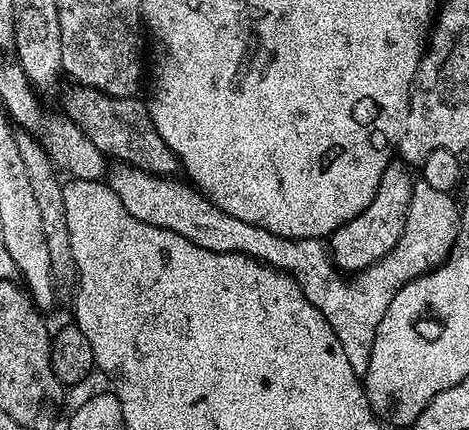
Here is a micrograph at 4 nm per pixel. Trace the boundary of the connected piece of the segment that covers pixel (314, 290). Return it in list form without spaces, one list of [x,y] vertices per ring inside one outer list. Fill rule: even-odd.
[[[125,164],[117,168],[116,189],[120,204],[124,204],[126,211],[136,216],[136,220],[144,220],[144,224],[152,224],[168,232],[176,232],[192,240],[192,244],[200,244],[200,248],[221,254],[245,254],[247,258],[255,258],[264,266],[272,266],[290,275],[306,299],[321,312],[324,320],[328,320],[332,332],[336,332],[344,348],[344,356],[348,358],[352,372],[359,376],[365,375],[368,368],[372,344],[376,340],[376,328],[380,328],[380,320],[384,320],[384,312],[388,312],[392,296],[396,296],[404,284],[436,269],[450,257],[450,252],[444,252],[443,255],[442,250],[410,250],[410,242],[398,242],[396,248],[392,248],[392,252],[388,252],[388,256],[384,256],[381,262],[357,271],[353,275],[354,282],[345,282],[342,279],[345,277],[335,266],[323,239],[289,238],[264,232],[264,228],[256,228],[256,224],[228,216],[228,212],[212,204],[201,190],[185,181],[177,182],[177,177],[150,174]]]

